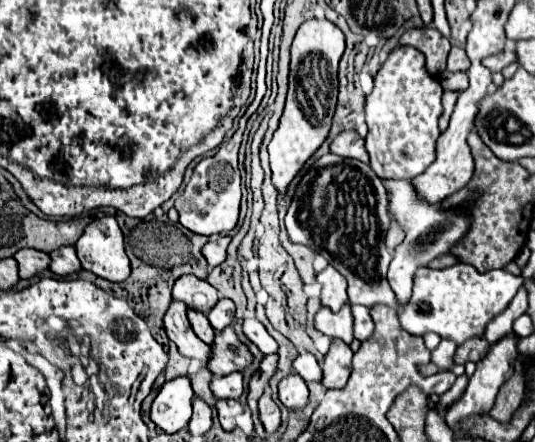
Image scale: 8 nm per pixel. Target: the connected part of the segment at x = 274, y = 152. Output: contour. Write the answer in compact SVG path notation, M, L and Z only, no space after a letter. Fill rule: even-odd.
M310 19L302 23L292 41L290 61L290 87L280 125L268 145L272 183L280 193L288 191L292 179L300 173L306 161L326 141L338 95L338 61L344 53L344 33L326 19Z

